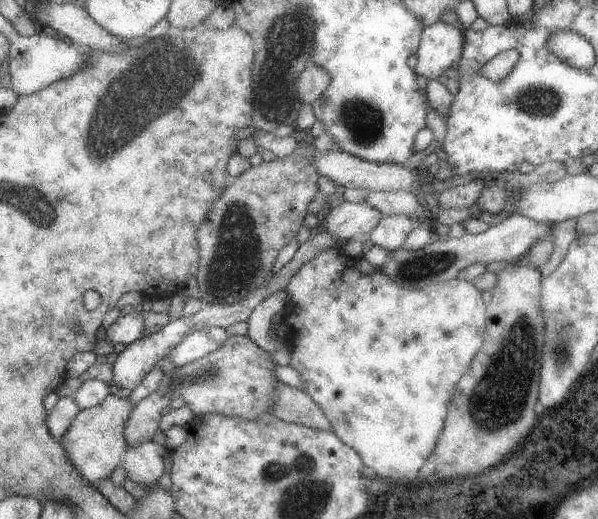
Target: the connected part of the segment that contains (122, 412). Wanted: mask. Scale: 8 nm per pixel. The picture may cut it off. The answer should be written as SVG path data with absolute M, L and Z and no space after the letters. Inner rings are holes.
M127 392L108 394L101 403L79 410L65 433L58 439L71 467L77 471L77 475L85 483L89 483L91 486L95 486L99 479L110 476L125 451L125 421L129 419L129 415L135 407L133 403L129 403L126 394Z

